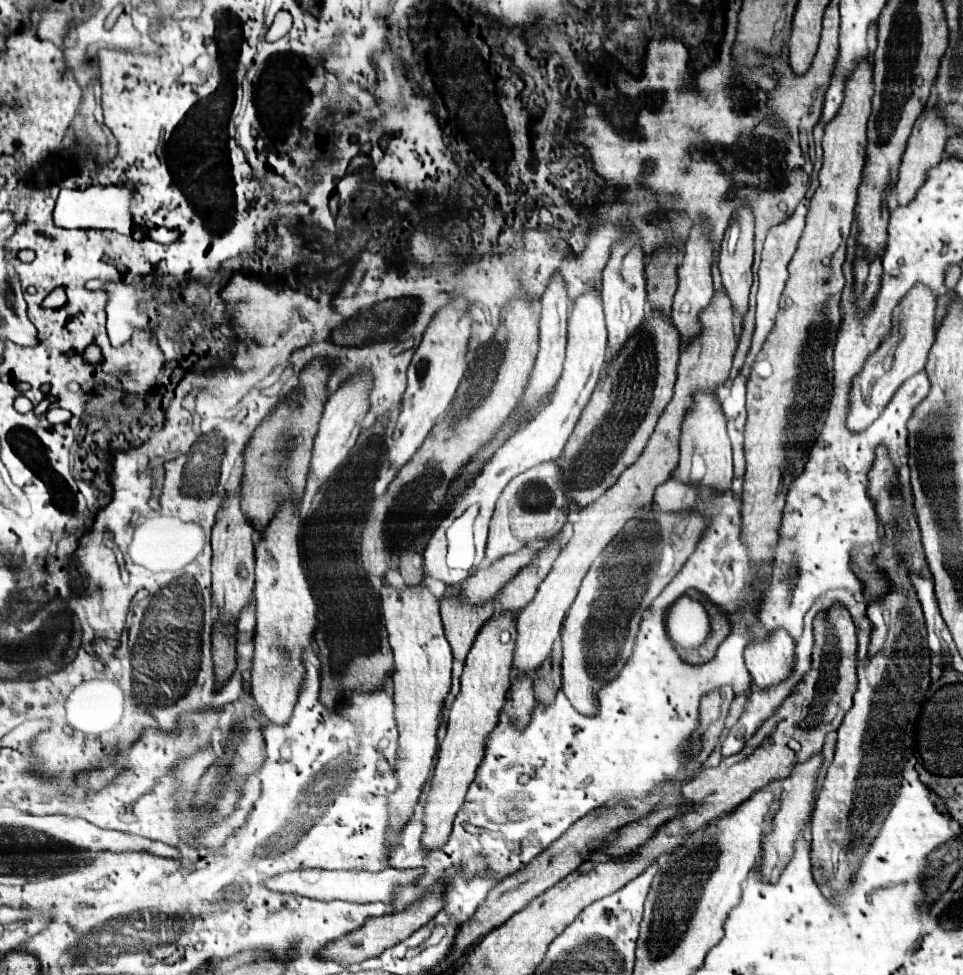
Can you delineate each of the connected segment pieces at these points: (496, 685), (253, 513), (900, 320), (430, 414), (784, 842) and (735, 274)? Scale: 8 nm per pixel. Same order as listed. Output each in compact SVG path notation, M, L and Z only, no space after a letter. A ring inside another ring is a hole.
M501 613L499 619L489 619L479 631L461 675L461 691L453 699L447 711L447 733L439 745L431 787L425 801L425 831L421 835L423 847L443 847L453 831L457 811L465 801L465 793L473 783L475 771L485 755L485 741L499 721L509 685L511 685L511 661L515 647L515 621L513 613Z
M313 361L301 371L299 389L279 403L253 431L251 441L245 445L243 453L243 481L241 481L241 509L257 535L263 535L277 507L285 501L301 501L305 493L305 483L309 475L309 459L313 437L317 433L317 425L325 405L325 385L327 385L329 369L325 369L323 361ZM323 385L323 391L317 389Z
M915 285L897 305L893 311L893 331L891 337L881 343L881 347L867 359L863 371L853 379L851 389L851 411L847 415L847 427L855 433L867 429L883 411L883 407L889 403L897 387L913 377L917 371L925 367L927 353L935 341L935 297L933 293L923 287Z
M457 297L453 305L447 305L445 309L441 309L433 317L433 323L429 323L429 329L425 331L423 341L417 347L413 361L409 365L409 371L407 371L409 383L403 395L397 427L393 431L393 443L389 447L389 455L391 455L391 463L395 471L399 471L413 457L413 453L417 453L417 449L423 445L437 417L451 403L457 391L457 385L467 369L465 353L467 353L469 325L471 325L471 319L465 315L463 297Z
M813 755L809 761L795 765L793 773L783 779L783 799L781 799L781 809L773 819L773 833L767 835L767 841L763 843L763 875L769 881L777 881L777 877L781 875L781 871L785 869L787 861L793 855L793 841L797 839L799 829L803 827L805 819L809 817L809 811L813 809L813 797L815 797L815 787L817 787L817 769L821 767L823 757L821 755Z
M749 209L739 213L739 239L733 251L723 243L719 253L719 271L727 297L733 303L739 325L749 309L749 291L753 283L753 215Z

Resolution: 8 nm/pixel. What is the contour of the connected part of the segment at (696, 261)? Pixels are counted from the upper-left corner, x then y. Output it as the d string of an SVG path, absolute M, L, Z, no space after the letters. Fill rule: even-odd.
M699 225L693 227L691 237L685 245L685 257L681 267L677 269L679 273L679 287L673 299L673 325L677 327L679 335L681 335L681 345L689 345L689 341L693 341L695 335L701 335L701 321L699 321L699 313L709 307L711 299L713 299L713 279L711 279L711 263L713 263L713 253L709 247L709 241L703 237L703 229Z

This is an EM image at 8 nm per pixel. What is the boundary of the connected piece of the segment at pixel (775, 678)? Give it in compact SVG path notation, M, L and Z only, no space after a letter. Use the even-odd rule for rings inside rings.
M777 631L767 641L753 641L745 647L745 665L763 691L789 679L795 667L795 643L785 631Z

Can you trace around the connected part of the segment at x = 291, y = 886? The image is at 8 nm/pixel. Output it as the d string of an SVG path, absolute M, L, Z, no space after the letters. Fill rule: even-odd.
M305 869L299 873L285 873L271 881L267 881L267 887L271 891L279 893L295 893L305 895L319 901L333 901L343 899L351 903L371 903L381 901L389 903L393 899L393 891L397 885L415 883L415 879L421 875L421 869L409 869L409 871L397 871L397 869L385 869L381 873L343 873L343 871L317 871L317 869Z

